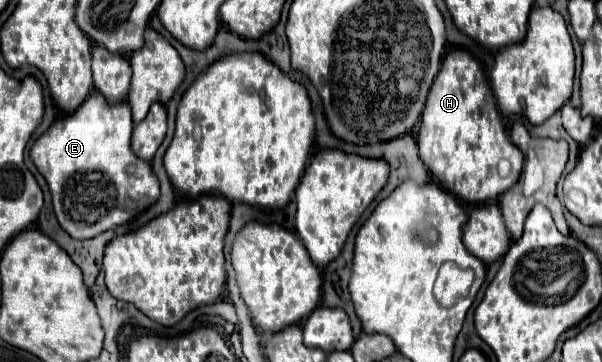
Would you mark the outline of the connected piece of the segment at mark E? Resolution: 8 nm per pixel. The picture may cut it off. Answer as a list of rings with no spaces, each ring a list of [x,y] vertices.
[[[93,91],[79,105],[77,111],[57,119],[33,145],[31,159],[37,165],[37,169],[45,175],[45,179],[49,183],[57,221],[61,223],[61,227],[71,237],[75,237],[75,239],[95,237],[101,231],[107,231],[111,227],[117,227],[117,225],[129,221],[139,211],[147,209],[151,203],[157,201],[159,181],[151,171],[151,163],[139,159],[131,151],[131,145],[129,145],[131,133],[133,133],[131,107],[127,103],[107,105],[103,95]]]

